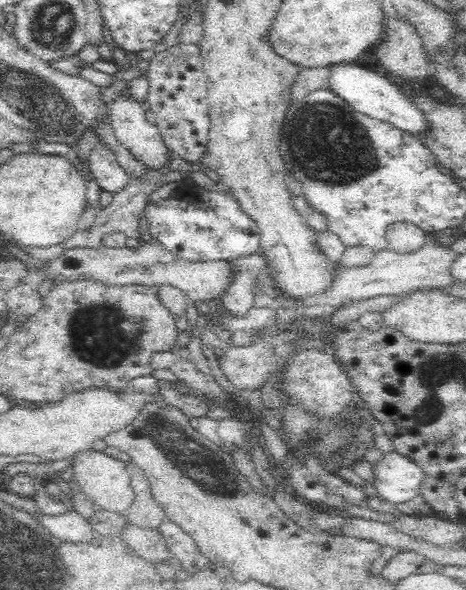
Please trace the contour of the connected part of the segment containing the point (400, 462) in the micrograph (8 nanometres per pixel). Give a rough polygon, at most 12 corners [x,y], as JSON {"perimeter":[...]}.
{"perimeter":[[393,451],[372,466],[390,503],[420,496],[424,470]]}

